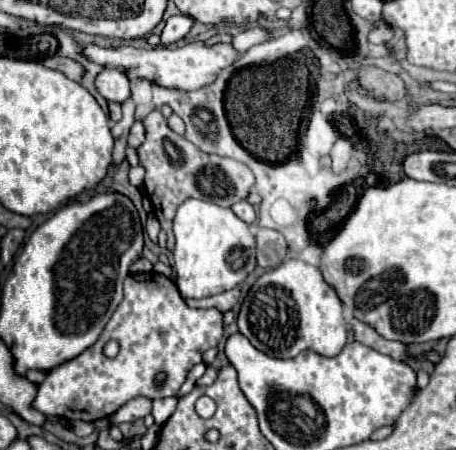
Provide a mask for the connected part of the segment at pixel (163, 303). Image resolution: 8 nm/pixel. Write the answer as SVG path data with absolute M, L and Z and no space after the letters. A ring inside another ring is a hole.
M157 272L129 274L125 278L125 298L119 304L119 308L113 312L111 320L107 322L101 338L91 348L87 348L83 354L79 354L77 358L73 358L73 360L61 364L59 368L51 370L49 376L45 378L45 382L39 384L39 392L37 392L37 398L35 398L33 406L39 412L43 412L45 416L55 414L55 416L67 418L69 422L73 422L73 420L93 422L93 420L111 416L127 400L137 398L137 396L147 396L151 400L165 398L165 396L175 396L177 390L181 388L185 376L187 376L187 370L191 366L199 364L201 354L209 348L215 348L217 342L221 340L221 336L223 336L223 314L217 308L209 308L209 310L189 308L185 304L185 300L181 298L173 280L169 280L163 274L157 274ZM111 338L115 338L121 346L119 354L115 358L107 358L103 354L103 346ZM159 370L167 372L167 382L161 390L157 390L153 386L153 378Z

